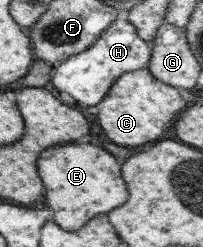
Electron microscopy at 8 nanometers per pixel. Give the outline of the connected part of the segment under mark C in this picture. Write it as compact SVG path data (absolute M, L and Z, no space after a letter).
M147 69L120 75L110 86L109 93L98 103L98 125L112 143L125 147L140 147L164 139L178 115L186 111L186 101L174 86L154 78Z

